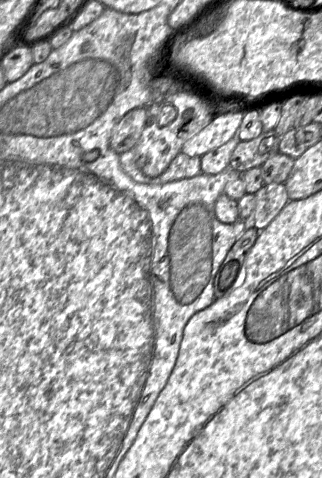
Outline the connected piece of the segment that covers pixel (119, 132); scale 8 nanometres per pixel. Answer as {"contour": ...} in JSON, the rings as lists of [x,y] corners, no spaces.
{"contour":[[[146,107],[127,112],[112,130],[110,147],[118,154],[132,149],[139,141],[146,122]]]}

